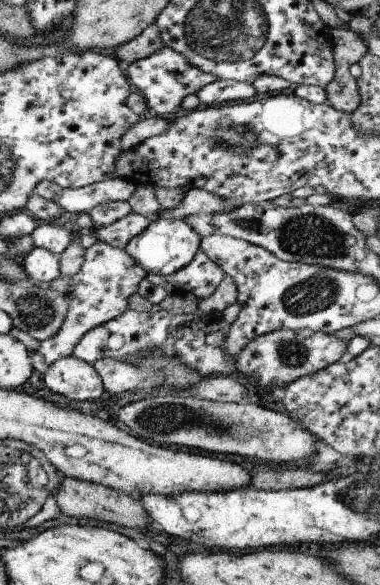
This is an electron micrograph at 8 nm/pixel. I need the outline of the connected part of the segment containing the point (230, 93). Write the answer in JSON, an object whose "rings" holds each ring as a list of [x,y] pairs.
{"rings":[[[216,80],[201,90],[197,90],[202,106],[223,106],[225,102],[237,100],[251,100],[257,93],[255,86],[249,82],[235,82],[235,80]]]}

